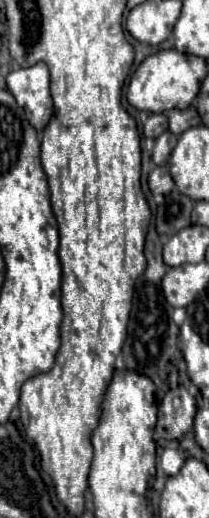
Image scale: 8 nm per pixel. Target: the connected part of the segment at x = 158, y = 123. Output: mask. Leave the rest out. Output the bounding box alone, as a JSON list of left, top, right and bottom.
[144,113,168,139]

